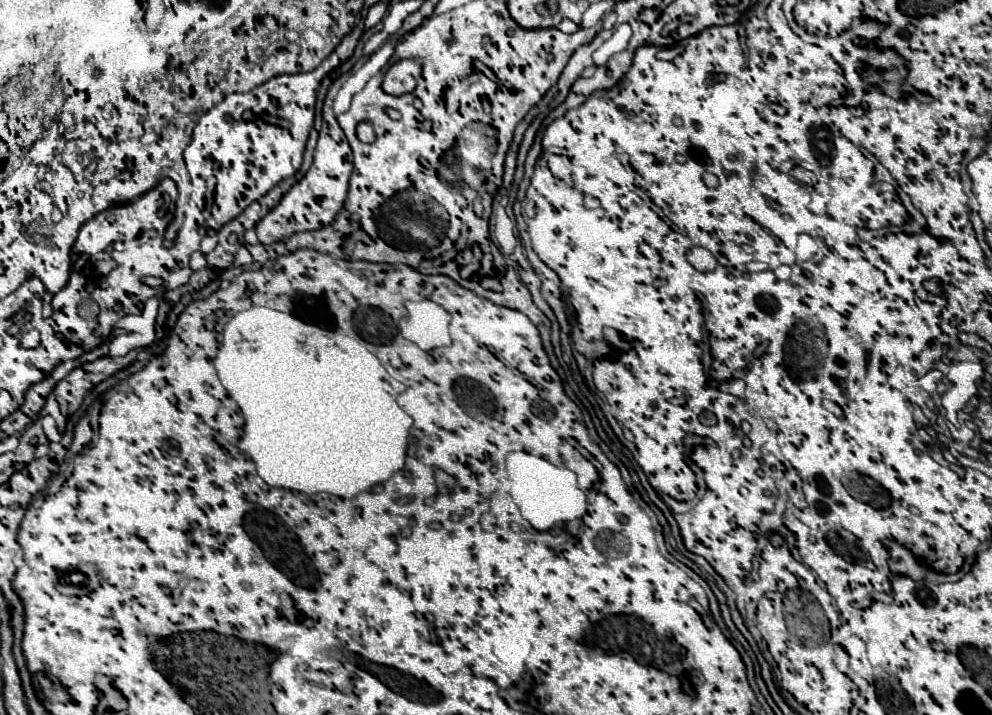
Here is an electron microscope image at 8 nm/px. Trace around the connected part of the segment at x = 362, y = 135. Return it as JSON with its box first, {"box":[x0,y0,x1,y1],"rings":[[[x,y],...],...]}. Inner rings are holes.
{"box":[356,123,376,143],"rings":[[[360,123],[360,125],[356,127],[356,135],[358,135],[358,139],[364,141],[364,143],[372,143],[372,141],[376,139],[374,129],[372,129],[370,123]]]}

